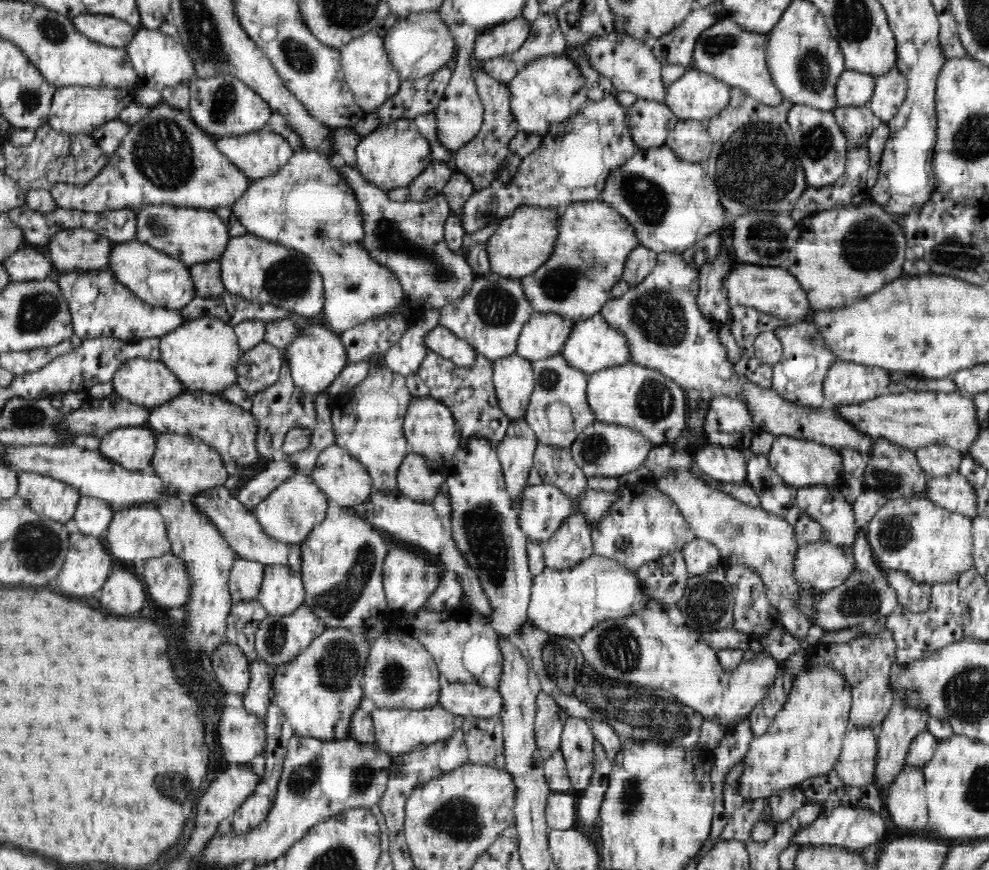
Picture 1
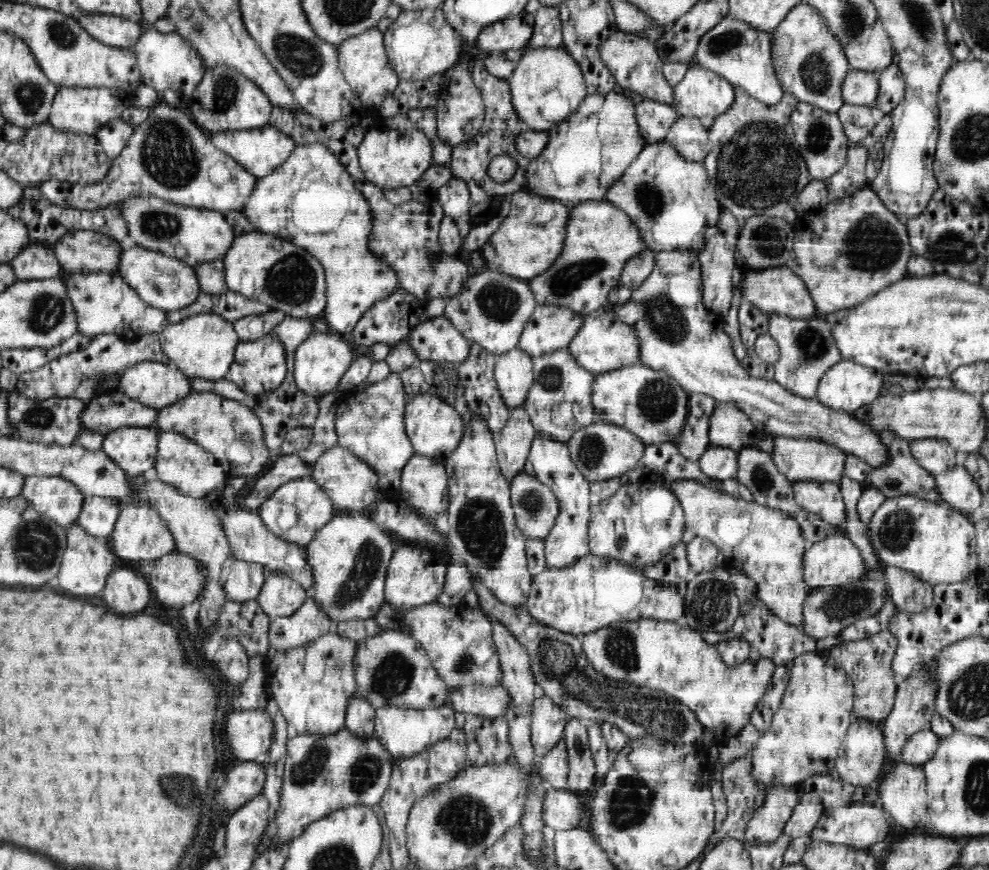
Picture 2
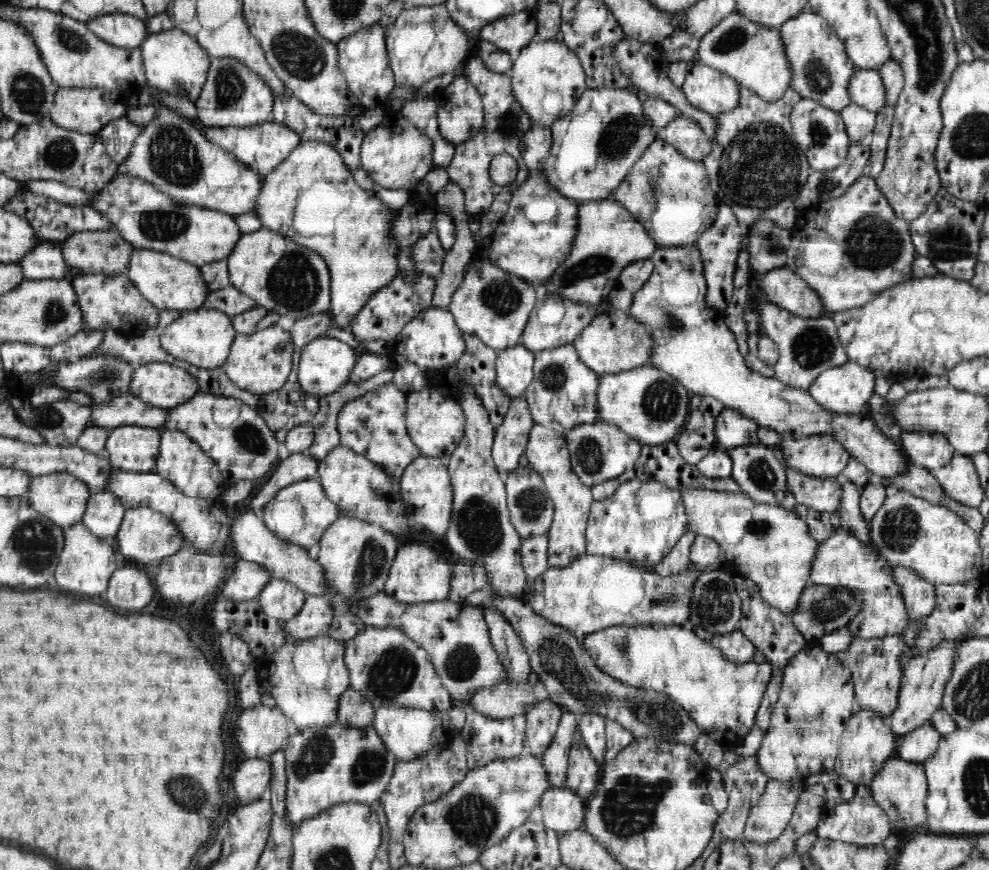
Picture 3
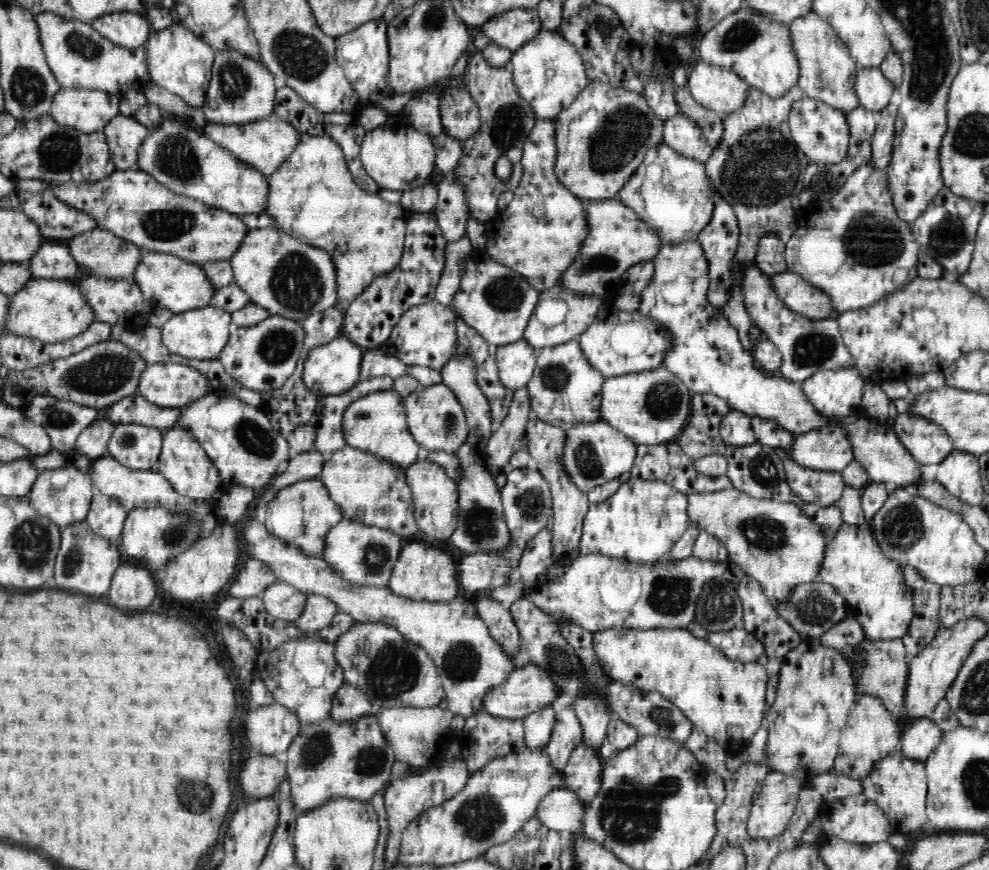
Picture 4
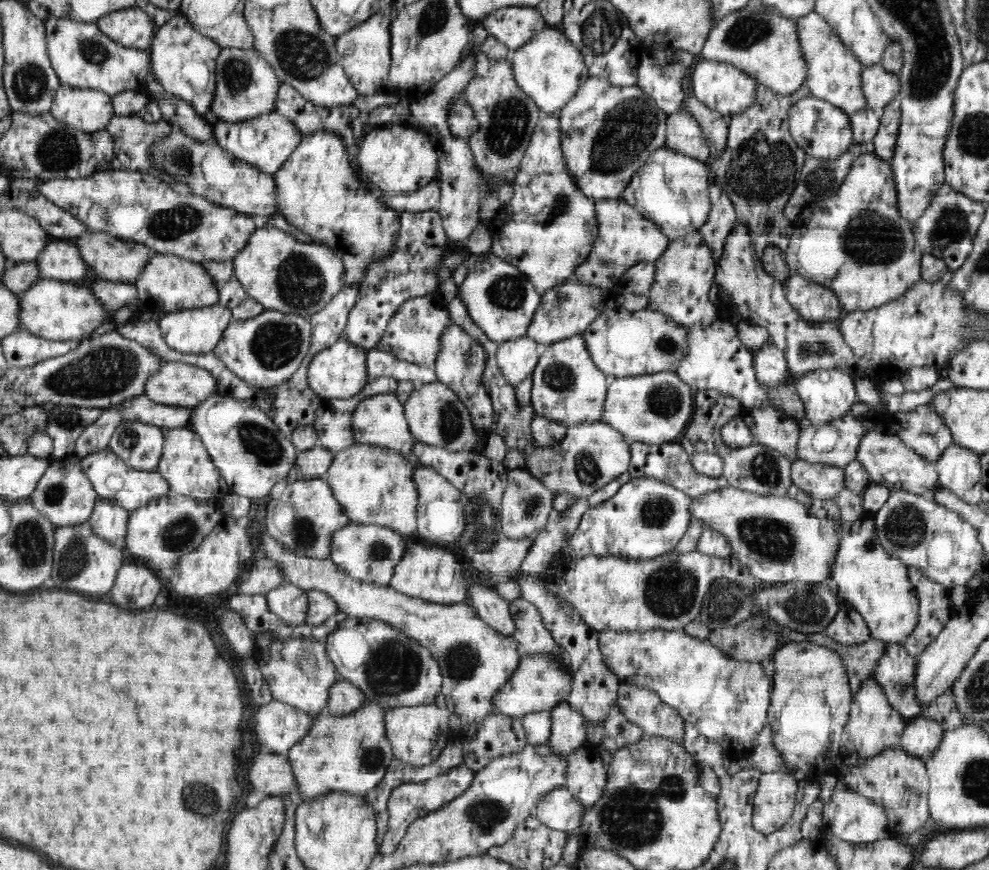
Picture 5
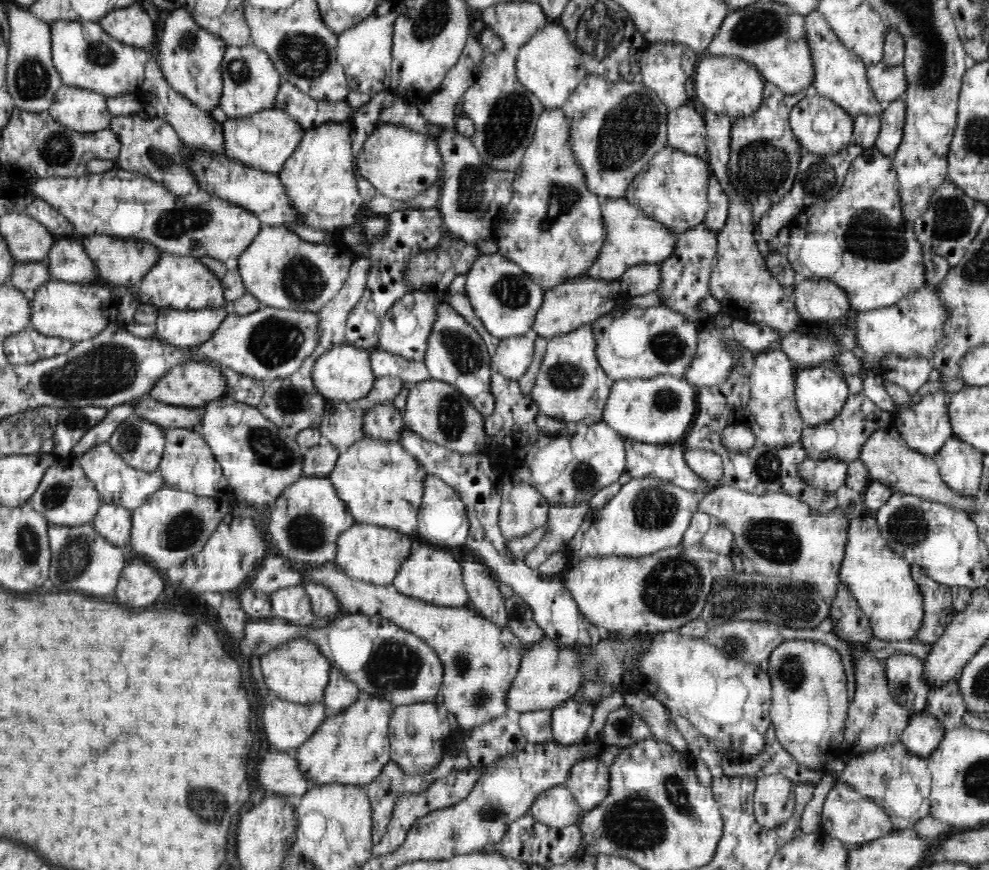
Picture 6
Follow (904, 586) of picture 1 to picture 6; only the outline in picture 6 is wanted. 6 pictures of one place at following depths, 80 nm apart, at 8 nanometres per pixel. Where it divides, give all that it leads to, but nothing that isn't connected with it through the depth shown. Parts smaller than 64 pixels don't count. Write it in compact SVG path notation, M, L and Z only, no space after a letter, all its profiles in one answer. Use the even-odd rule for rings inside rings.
M911 565L911 575L918 587L920 587L921 596L924 602L924 620L921 621L919 632L913 637L915 642L935 643L940 640L940 636L944 634L945 628L952 622L952 618L957 613L953 607L950 587L937 583L932 580L922 567Z

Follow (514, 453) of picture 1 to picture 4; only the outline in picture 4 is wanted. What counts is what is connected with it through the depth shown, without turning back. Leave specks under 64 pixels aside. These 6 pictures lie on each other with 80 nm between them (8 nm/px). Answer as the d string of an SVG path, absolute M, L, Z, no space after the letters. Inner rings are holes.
M527 387L513 391L513 398L506 418L495 426L488 439L486 452L489 463L499 468L509 469L512 453L518 450L519 444L526 440L528 421L533 417Z

